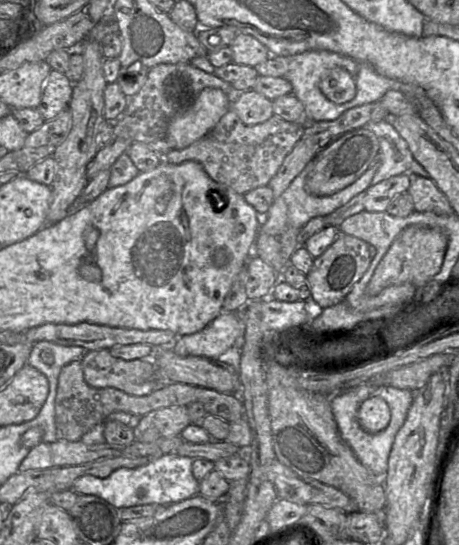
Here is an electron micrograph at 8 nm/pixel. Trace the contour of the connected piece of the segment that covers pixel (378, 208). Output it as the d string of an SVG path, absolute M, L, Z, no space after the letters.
M403 173L370 185L364 198L364 209L369 212L383 212L391 200L410 187L410 174Z

